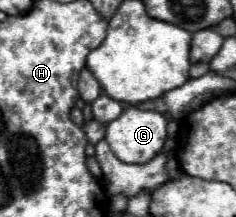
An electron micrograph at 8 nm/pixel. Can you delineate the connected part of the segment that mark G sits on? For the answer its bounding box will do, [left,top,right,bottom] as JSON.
[106,106,168,164]

